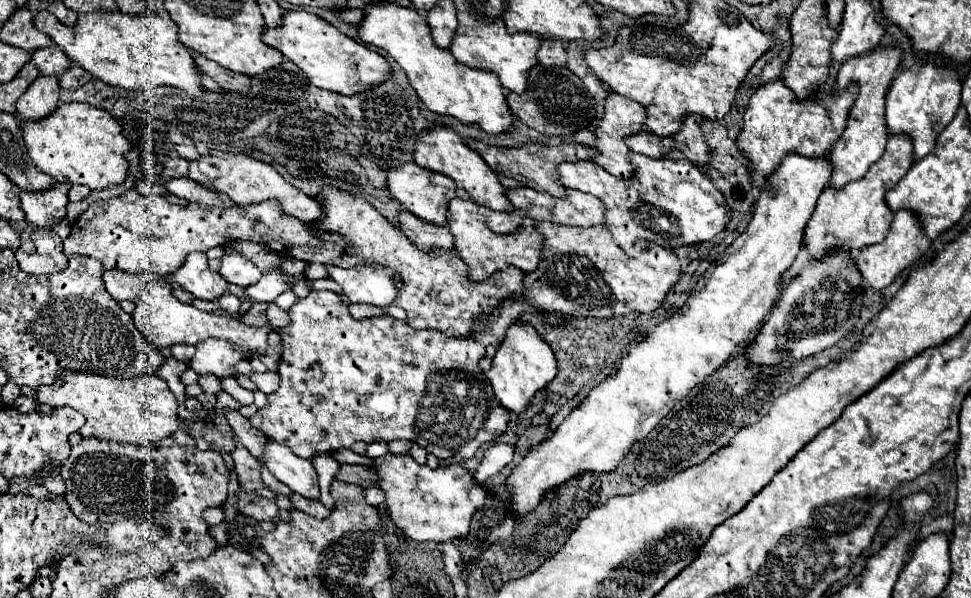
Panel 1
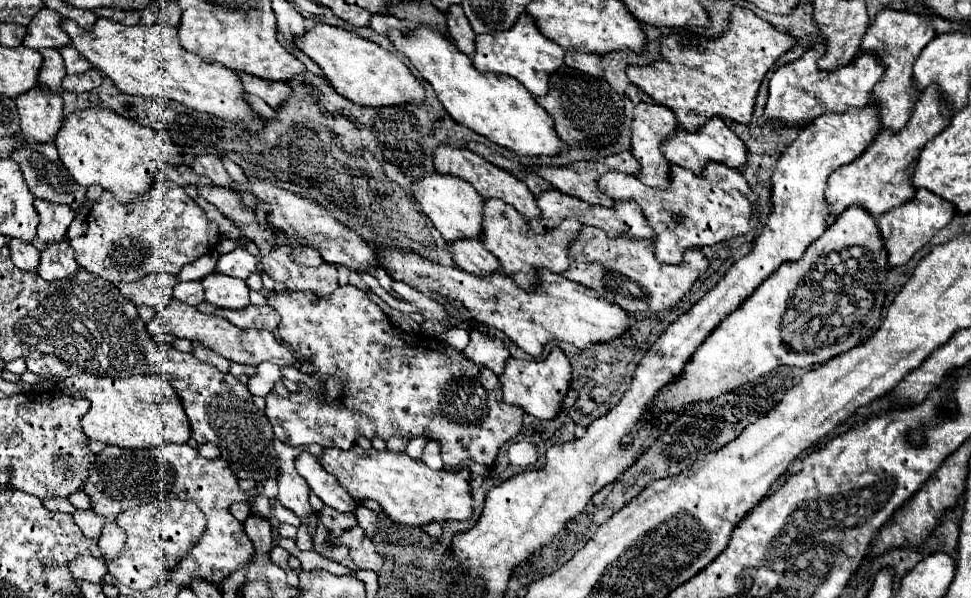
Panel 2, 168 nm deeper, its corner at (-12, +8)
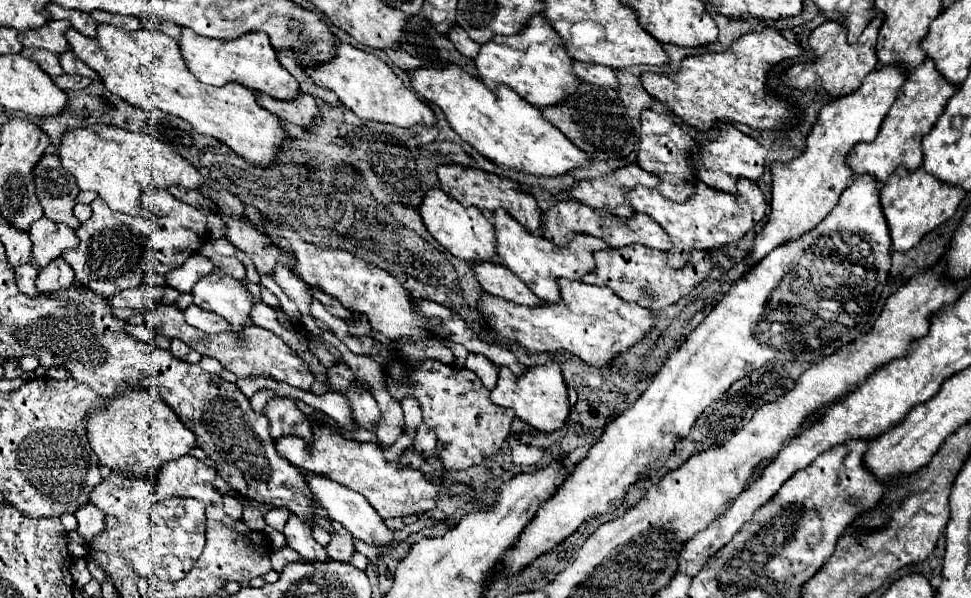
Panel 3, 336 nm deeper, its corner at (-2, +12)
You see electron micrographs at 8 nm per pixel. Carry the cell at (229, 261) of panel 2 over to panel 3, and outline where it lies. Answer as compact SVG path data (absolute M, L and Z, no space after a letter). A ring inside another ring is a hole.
M195 254L195 256L189 256L185 260L183 266L171 270L165 274L165 286L177 290L177 292L191 292L191 288L195 286L195 282L205 276L207 272L211 272L213 268L213 262L207 260L205 256L201 254Z

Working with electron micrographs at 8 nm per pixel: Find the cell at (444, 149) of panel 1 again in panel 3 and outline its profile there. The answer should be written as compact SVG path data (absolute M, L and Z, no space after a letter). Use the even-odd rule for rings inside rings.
M439 166L437 176L441 182L441 190L447 192L451 198L455 198L463 206L477 206L479 210L495 212L497 208L503 208L509 212L527 232L537 232L541 226L541 210L535 202L535 198L527 192L519 192L517 184L511 180L501 180L499 176L487 174L483 170L475 168L461 168L461 166Z

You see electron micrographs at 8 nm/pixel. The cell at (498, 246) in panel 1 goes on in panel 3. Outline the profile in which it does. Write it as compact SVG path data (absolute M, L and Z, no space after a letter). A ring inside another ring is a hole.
M499 210L493 212L495 218L495 236L497 236L497 252L501 262L517 274L535 296L539 296L545 302L559 302L559 278L569 278L569 280L581 280L581 276L589 274L595 268L595 258L593 254L597 250L607 250L609 246L595 238L595 236L573 236L569 246L557 246L551 240L543 236L535 236L527 232L519 222L515 222L507 212Z

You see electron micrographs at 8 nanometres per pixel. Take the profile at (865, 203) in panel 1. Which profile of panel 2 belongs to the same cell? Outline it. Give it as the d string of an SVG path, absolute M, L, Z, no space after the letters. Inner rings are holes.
M929 88L929 92L923 92L921 100L917 100L909 122L905 124L905 128L901 128L899 134L881 132L857 160L853 160L847 166L841 166L829 176L827 190L825 190L829 214L837 218L851 204L859 204L873 218L879 218L891 208L899 208L901 204L913 200L915 188L913 184L909 184L909 176L915 168L917 156L921 154L927 142L931 142L937 134L945 130L947 124L949 120L945 120L945 116L941 116L941 108L937 108L937 92Z

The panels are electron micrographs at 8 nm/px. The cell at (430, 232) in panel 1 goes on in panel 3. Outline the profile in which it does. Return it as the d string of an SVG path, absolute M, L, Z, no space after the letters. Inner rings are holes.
M471 264L475 276L479 278L485 292L521 304L521 306L537 306L543 304L515 274L509 272L503 264Z

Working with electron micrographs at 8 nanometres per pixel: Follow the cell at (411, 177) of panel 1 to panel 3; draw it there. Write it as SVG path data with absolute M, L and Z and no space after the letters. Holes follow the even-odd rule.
M433 188L423 198L423 204L419 206L419 214L429 230L429 234L455 258L465 262L495 262L499 264L497 256L497 242L495 242L495 230L493 224L479 212L477 208L463 208L457 200L451 200L441 188Z

